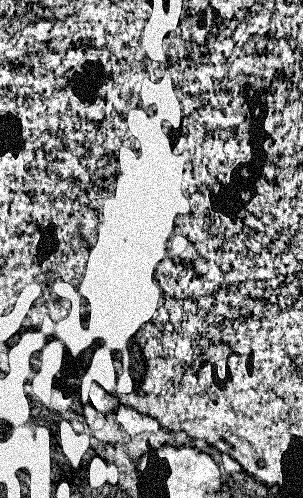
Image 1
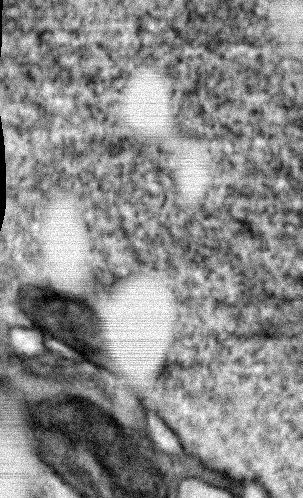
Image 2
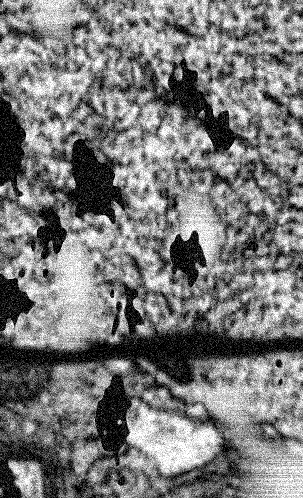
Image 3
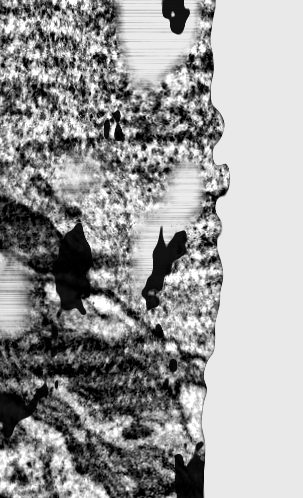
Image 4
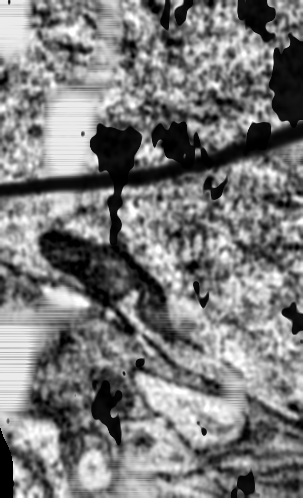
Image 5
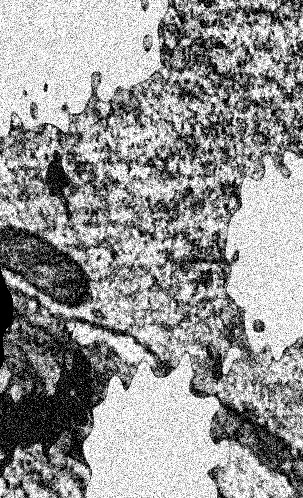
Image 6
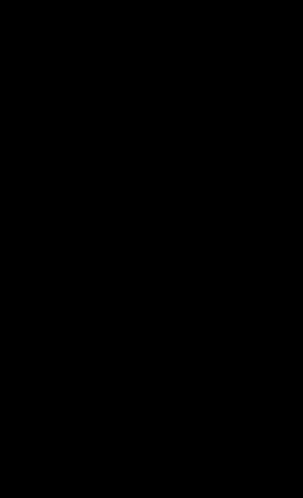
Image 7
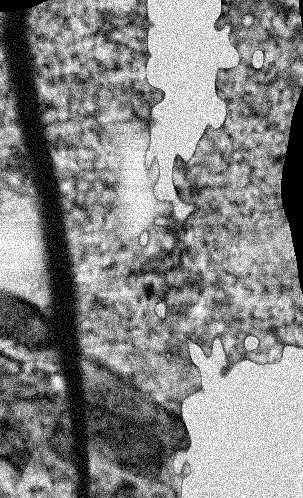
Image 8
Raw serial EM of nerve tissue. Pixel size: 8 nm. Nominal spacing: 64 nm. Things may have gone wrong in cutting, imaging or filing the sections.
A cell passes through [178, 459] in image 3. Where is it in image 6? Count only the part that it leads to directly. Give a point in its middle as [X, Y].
[239, 476]

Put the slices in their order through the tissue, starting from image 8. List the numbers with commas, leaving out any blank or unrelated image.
8, 6, 4, 2, 1, 5, 3

